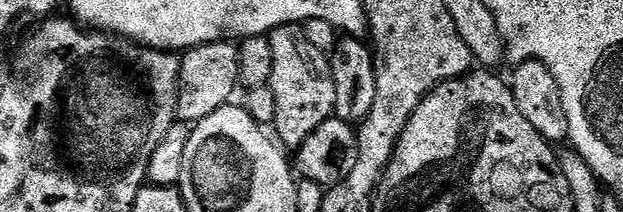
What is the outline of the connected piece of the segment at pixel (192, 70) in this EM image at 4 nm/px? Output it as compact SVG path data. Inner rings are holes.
M232 40L212 41L206 45L197 45L194 49L184 50L181 57L181 74L177 88L177 121L196 123L207 119L219 107L230 104L234 100L233 92L239 89L241 54Z

